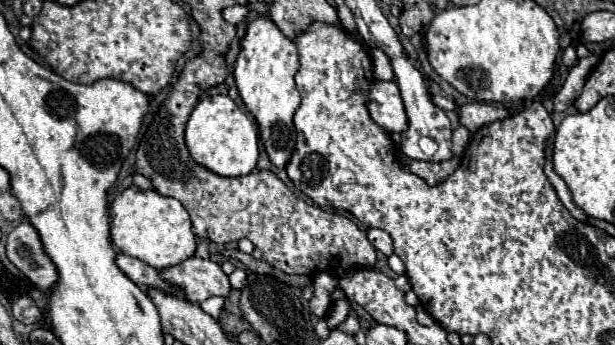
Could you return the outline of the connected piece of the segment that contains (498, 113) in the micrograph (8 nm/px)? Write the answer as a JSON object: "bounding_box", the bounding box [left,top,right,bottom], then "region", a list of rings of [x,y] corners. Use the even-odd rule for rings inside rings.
{"bounding_box":[432,95,508,133],"region":[[[440,95],[432,97],[432,101],[444,111],[458,113],[460,123],[472,133],[476,129],[492,123],[492,121],[500,121],[500,119],[508,117],[508,111],[504,107],[494,107],[494,105],[488,105],[488,103],[462,103],[462,105],[458,105],[456,101],[450,101],[450,99],[440,97]]]}

